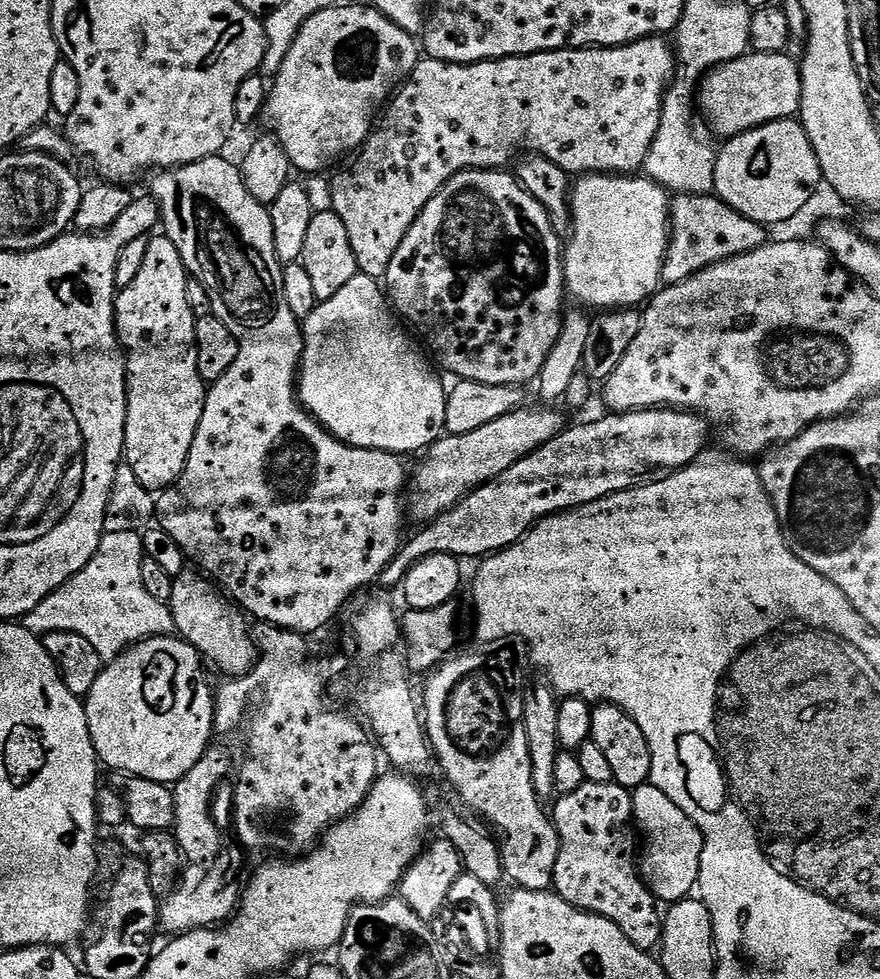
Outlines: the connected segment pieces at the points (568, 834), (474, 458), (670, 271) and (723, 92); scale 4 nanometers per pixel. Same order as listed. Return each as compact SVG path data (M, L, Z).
M585 782L582 786L578 786L578 790L574 790L574 794L566 794L565 796L559 797L555 801L555 804L556 809L551 809L550 815L553 824L556 825L556 832L560 836L558 862L554 866L554 882L552 883L552 888L556 895L562 897L566 902L570 902L575 908L581 908L583 912L592 912L595 916L601 916L610 922L614 922L614 926L618 926L618 930L622 930L622 934L626 934L626 938L630 938L630 942L634 942L634 946L638 946L644 952L652 952L653 950L659 949L660 939L664 933L664 917L656 895L645 884L638 867L638 829L632 818L631 791L615 782L610 784L590 784Z
M552 406L540 407L544 408L515 408L510 414L502 414L502 418L494 422L486 422L486 426L479 430L470 430L470 434L441 436L423 453L424 461L411 473L411 519L413 516L419 522L427 522L438 518L475 488L481 488L486 482L498 478L498 474L510 470L514 462L526 458L534 450L550 442L559 432L563 432L566 427L565 413L555 412L552 409L555 407Z
M715 194L677 195L670 204L670 235L664 259L663 283L677 284L718 262L758 250L769 243L770 236L764 232L767 232L765 225L738 214L738 210L722 202Z
M749 51L747 56L739 56L712 69L698 85L698 108L699 111L700 108L704 111L703 119L707 127L717 137L731 138L775 120L793 119L799 113L802 102L802 78L799 63L795 59L792 61L790 57L783 52L762 54Z

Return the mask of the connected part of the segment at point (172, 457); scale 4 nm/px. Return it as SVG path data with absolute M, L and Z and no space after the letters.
M156 235L148 241L146 259L134 282L116 293L116 332L120 335L120 344L128 358L128 417L124 458L130 470L134 470L138 482L153 494L163 492L182 474L186 458L190 458L190 446L194 446L194 434L198 434L198 422L202 422L206 395L206 381L198 374L198 318L190 310L190 298L186 298L186 286L190 279L188 267L182 262L182 254L178 254L178 246L174 246L168 236Z

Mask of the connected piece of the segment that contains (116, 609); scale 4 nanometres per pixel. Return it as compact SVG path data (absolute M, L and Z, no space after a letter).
M105 532L98 550L94 554L94 558L90 558L90 562L86 562L86 566L82 570L78 570L78 574L74 574L74 578L70 578L58 590L54 590L42 602L38 602L38 606L34 606L34 610L27 612L22 618L23 626L26 630L37 634L47 634L49 632L73 632L74 634L82 634L82 638L86 638L86 642L90 642L90 646L94 646L94 650L98 650L98 654L103 660L110 661L122 655L127 648L132 645L148 640L152 636L171 636L177 631L176 622L172 617L172 609L165 601L154 598L153 595L146 590L146 586L142 586L142 562L144 561L144 537L138 532L127 532L126 534L110 534Z

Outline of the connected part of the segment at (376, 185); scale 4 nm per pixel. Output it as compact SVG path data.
M648 36L645 40L635 40L632 44L619 44L616 48L559 48L553 52L539 52L538 54L530 54L529 56L511 56L510 58L502 58L501 60L483 60L477 64L448 64L445 60L421 59L413 70L412 75L400 85L398 91L391 97L390 103L383 109L382 115L378 120L378 127L369 136L367 142L355 153L353 162L349 168L344 168L336 177L331 177L333 206L331 211L338 214L338 218L342 218L342 226L346 226L346 234L350 237L350 250L354 250L354 258L356 259L356 271L359 275L369 276L378 281L383 281L390 270L390 262L394 262L394 254L398 250L398 246L402 246L402 238L410 230L410 226L414 226L414 222L418 218L418 214L422 214L422 210L426 206L426 202L430 202L430 198L434 198L434 194L438 194L438 190L442 190L442 186L446 186L446 182L450 182L450 178L454 178L460 172L467 172L470 168L498 168L503 169L505 166L511 165L517 159L518 153L516 148L520 148L524 144L524 140L528 140L528 144L533 153L538 156L550 158L550 162L554 162L558 166L562 166L562 170L566 170L569 174L636 174L643 169L646 162L646 154L650 154L650 146L654 142L654 138L658 134L658 126L662 118L662 106L664 105L664 93L668 91L668 85L671 84L673 75L676 70L676 53L671 43L667 44L664 36Z

